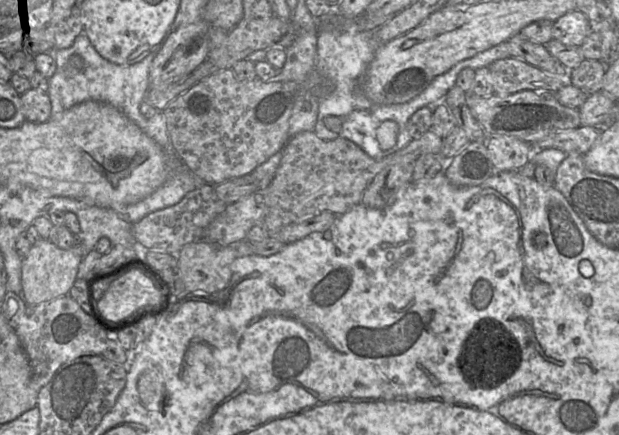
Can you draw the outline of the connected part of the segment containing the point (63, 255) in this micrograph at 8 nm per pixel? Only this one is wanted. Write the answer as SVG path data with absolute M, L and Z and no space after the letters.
M39 238L31 247L29 253L22 258L22 298L28 305L40 304L61 296L67 296L77 280L80 263L83 259L81 243L77 238L77 244L70 249L61 249L50 240Z

